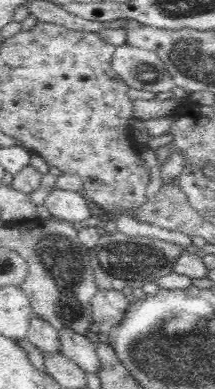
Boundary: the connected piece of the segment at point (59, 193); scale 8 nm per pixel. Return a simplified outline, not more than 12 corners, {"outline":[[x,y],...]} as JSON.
{"outline":[[54,189],[43,206],[54,219],[91,217],[80,192]]}

